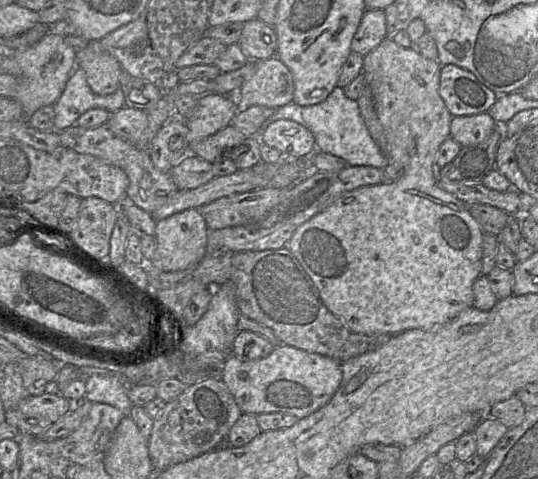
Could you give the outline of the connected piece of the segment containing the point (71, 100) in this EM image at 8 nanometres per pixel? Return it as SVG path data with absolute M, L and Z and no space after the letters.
M77 67L73 70L65 88L54 106L54 129L62 131L75 125L77 119L87 110L102 108L110 114L125 107L122 87L109 95L95 94L87 83L85 71Z

